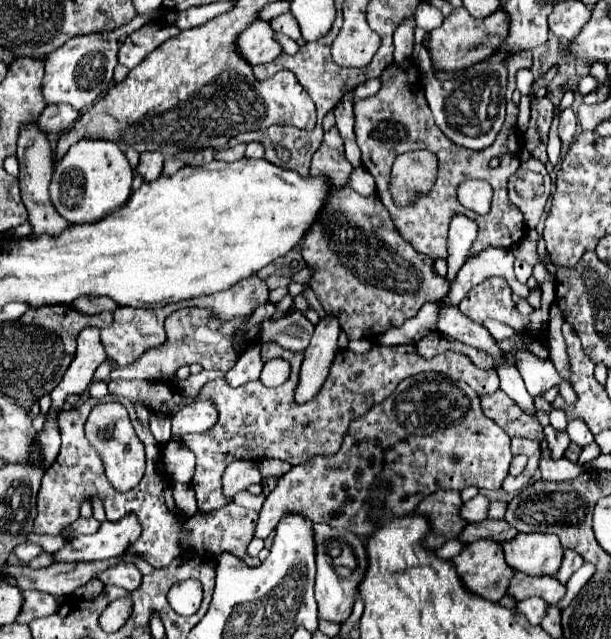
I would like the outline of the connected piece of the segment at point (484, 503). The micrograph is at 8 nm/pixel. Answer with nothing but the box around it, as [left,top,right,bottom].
[460,495,490,523]

